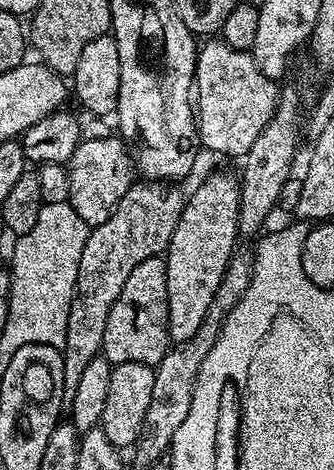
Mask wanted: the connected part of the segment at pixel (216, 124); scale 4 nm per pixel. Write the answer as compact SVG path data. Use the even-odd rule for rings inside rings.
M218 38L199 47L198 60L194 64L192 103L199 145L205 151L207 148L222 156L241 158L252 146L252 142L260 138L260 130L268 126L278 105L280 84L262 73L260 66L256 66L253 55L231 52L230 47ZM218 56L226 57L218 60Z

